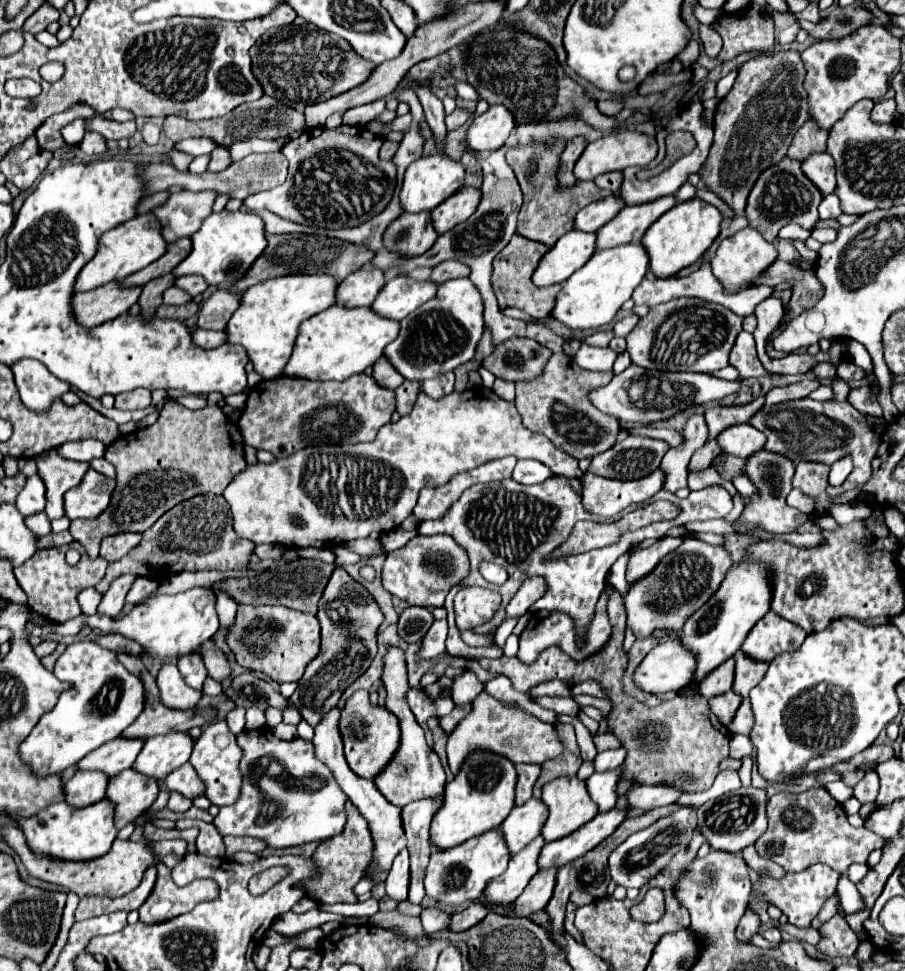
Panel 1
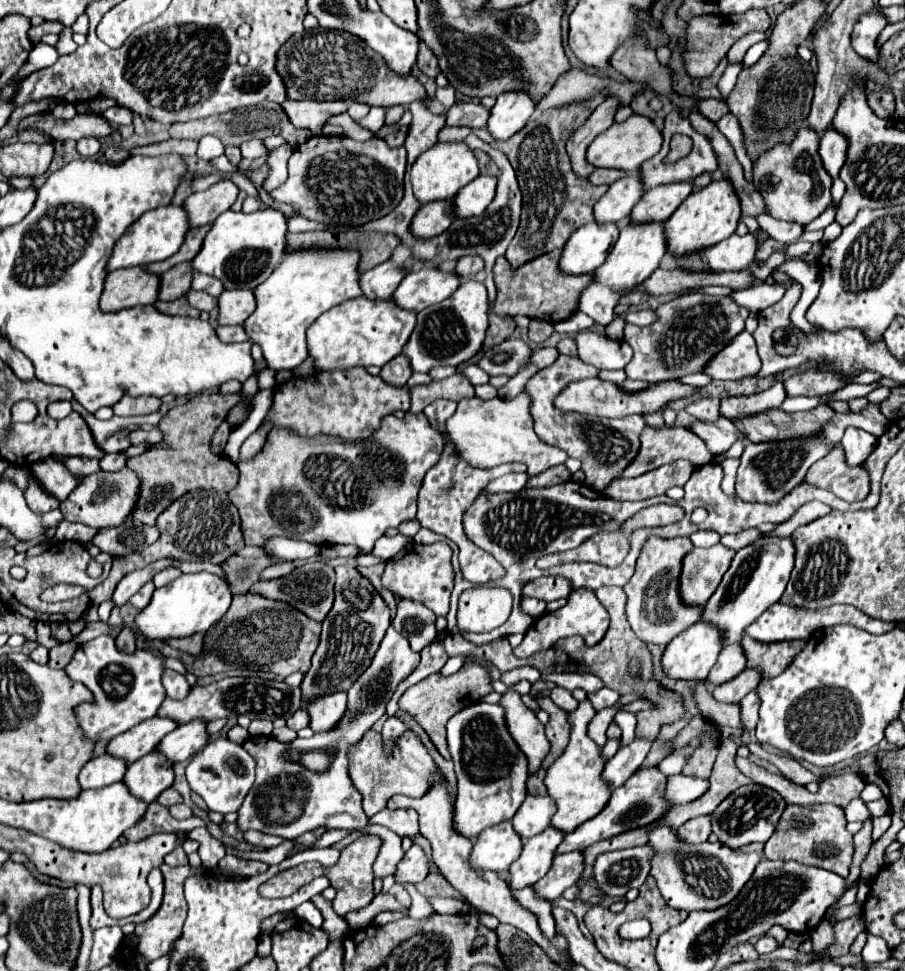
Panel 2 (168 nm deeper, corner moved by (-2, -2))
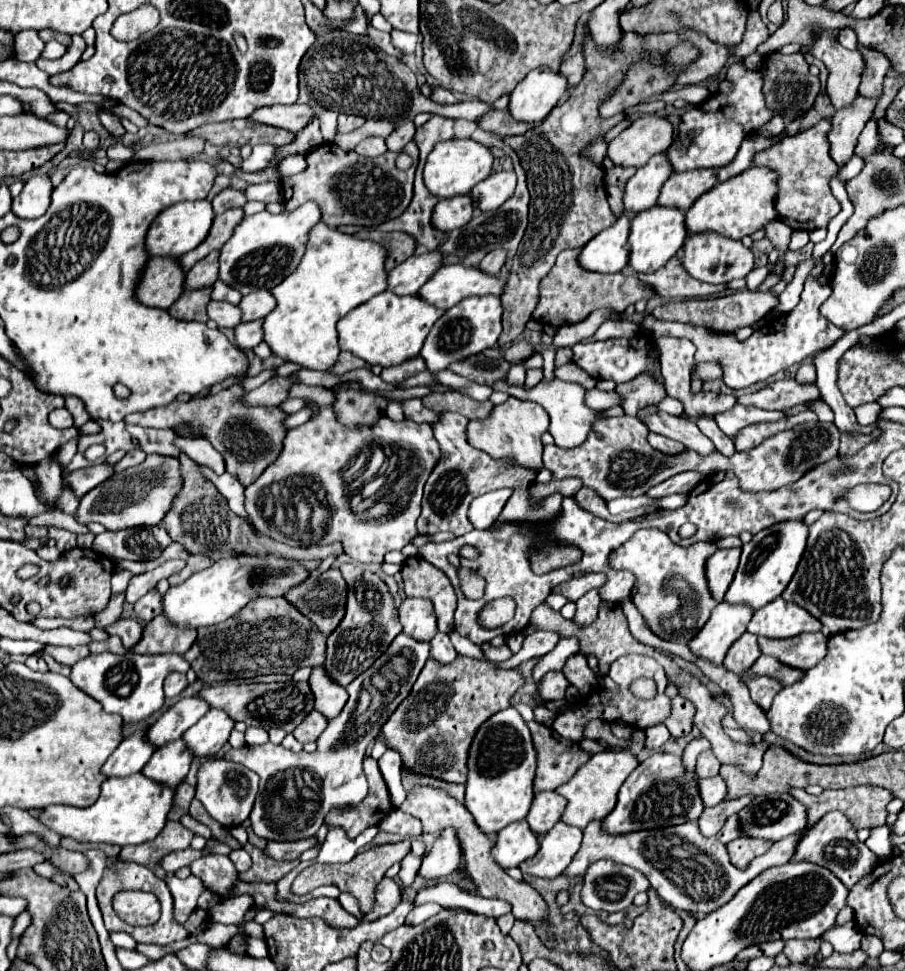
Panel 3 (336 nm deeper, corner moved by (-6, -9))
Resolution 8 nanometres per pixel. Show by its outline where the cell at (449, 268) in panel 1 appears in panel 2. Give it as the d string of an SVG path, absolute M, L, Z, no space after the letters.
M463 256L457 260L457 266L455 266L455 274L459 278L469 278L479 270L483 270L483 260L479 256Z

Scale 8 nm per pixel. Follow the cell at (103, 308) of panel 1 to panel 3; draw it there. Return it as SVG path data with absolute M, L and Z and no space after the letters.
M151 257L137 285L137 299L145 305L169 309L185 291L185 273L177 259Z

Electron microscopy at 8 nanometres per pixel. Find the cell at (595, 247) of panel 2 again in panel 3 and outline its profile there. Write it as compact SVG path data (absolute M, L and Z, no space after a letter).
M625 215L619 217L607 231L601 231L583 247L579 263L587 271L599 273L617 273L623 267L627 267L629 229L629 219Z

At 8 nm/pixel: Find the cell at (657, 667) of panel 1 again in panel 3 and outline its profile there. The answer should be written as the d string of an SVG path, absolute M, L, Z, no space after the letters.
M719 603L705 627L691 639L691 651L713 663L723 663L727 649L747 631L751 615L753 611L745 603Z

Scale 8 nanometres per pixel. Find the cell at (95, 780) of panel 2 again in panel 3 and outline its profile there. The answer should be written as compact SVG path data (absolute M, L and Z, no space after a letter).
M141 729L129 735L107 759L103 765L103 773L107 777L125 777L137 773L145 767L149 757L153 755L155 745L147 741L147 729Z

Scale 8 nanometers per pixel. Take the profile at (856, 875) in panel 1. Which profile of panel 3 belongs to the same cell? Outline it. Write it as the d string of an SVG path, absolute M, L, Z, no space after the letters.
M851 921L841 927L831 927L821 939L829 941L837 953L853 953L861 947L861 937L863 937L863 933Z

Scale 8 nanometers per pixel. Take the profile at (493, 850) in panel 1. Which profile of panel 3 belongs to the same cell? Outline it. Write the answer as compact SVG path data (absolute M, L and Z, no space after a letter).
M523 819L519 823L509 823L503 831L497 833L493 857L503 869L519 867L519 863L537 853L537 847L539 835L535 835L529 823Z

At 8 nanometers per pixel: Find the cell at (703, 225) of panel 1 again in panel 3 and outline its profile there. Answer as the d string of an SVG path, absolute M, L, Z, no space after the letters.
M749 167L747 171L731 177L731 181L717 183L711 191L703 193L693 207L685 213L689 233L699 231L717 231L731 239L743 239L745 235L753 235L763 229L771 219L777 217L775 211L775 195L777 195L777 173L769 167Z

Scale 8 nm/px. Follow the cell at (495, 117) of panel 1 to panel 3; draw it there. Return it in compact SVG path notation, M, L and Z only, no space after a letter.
M537 67L511 91L509 111L517 121L541 121L561 101L565 91L567 79L561 73Z

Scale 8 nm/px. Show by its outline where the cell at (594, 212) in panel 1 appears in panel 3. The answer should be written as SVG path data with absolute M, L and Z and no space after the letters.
M667 151L655 155L655 159L649 159L649 163L627 181L625 187L625 209L645 211L657 203L659 191L663 183L671 177L673 167L667 159Z

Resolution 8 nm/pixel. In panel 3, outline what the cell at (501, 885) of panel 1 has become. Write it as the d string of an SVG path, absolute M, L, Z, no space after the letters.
M559 821L551 831L547 831L541 837L539 851L531 859L523 861L519 869L535 877L547 877L547 879L559 877L579 851L581 839L583 839L581 829L575 829Z

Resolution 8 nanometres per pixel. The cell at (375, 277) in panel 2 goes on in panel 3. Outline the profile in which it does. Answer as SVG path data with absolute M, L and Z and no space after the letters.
M427 251L423 255L413 255L389 273L389 291L397 295L413 295L417 293L431 275L441 267L443 253L441 251Z

